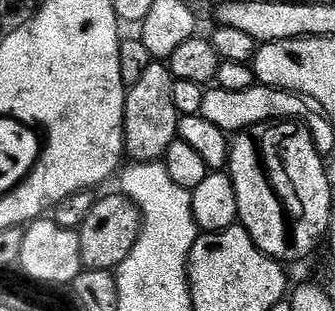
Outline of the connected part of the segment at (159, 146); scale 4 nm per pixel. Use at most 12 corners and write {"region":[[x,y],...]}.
{"region":[[151,62],[125,100],[125,153],[157,161],[177,139],[175,79]]}

